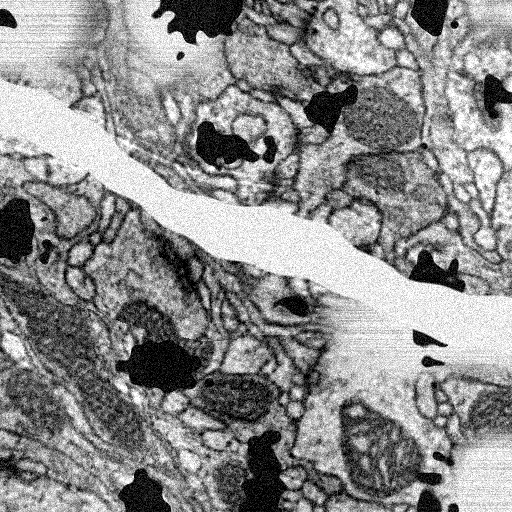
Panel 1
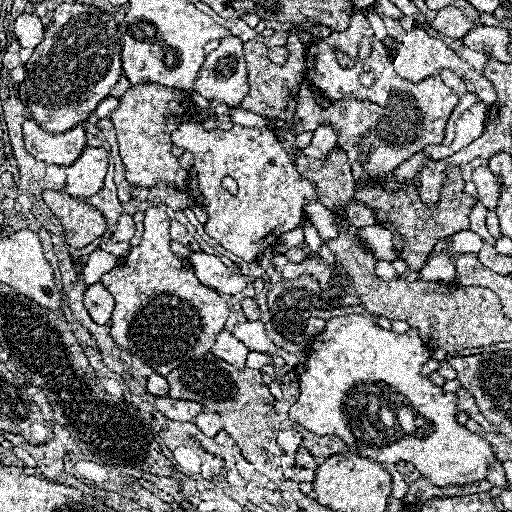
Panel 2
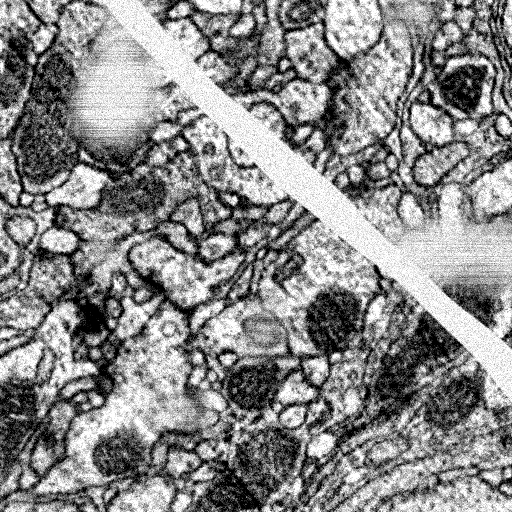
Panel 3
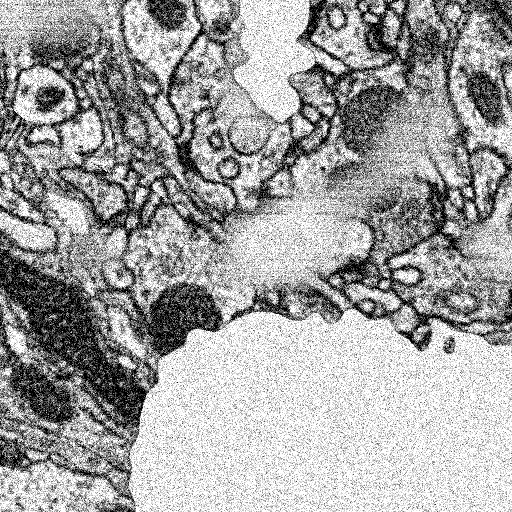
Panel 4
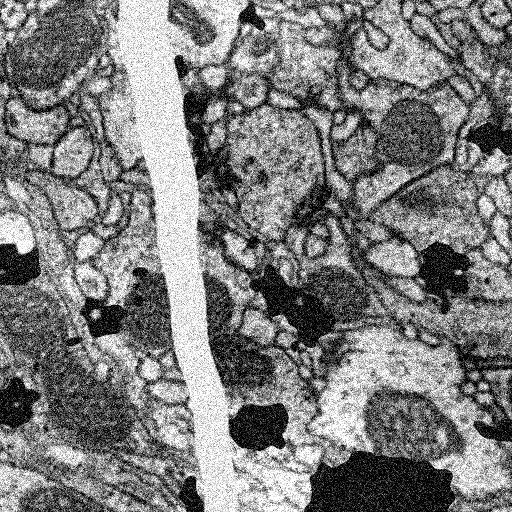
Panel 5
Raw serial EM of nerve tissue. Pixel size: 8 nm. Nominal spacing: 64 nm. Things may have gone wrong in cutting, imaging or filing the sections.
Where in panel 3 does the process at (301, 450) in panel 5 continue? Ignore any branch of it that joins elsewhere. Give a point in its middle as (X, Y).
(208, 451)

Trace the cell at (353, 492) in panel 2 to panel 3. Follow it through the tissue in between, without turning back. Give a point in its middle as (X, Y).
(145, 504)

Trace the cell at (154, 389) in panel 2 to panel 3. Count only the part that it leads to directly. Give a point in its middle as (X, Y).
(316, 369)

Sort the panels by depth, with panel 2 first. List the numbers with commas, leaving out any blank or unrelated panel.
2, 5, 1, 4, 3

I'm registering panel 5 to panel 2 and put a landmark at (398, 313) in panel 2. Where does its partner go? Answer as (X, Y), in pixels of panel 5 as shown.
(431, 328)

